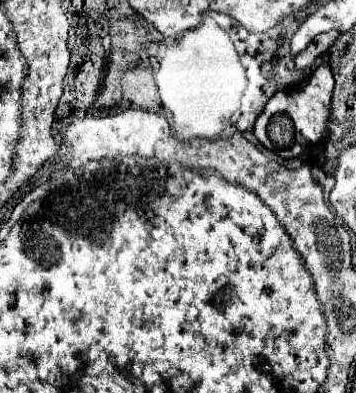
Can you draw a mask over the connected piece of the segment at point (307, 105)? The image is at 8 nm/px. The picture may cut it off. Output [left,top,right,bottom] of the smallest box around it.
[253,63,333,159]

